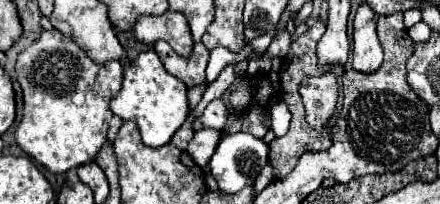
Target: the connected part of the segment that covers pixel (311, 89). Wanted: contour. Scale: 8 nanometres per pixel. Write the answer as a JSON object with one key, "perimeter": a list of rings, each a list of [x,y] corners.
{"perimeter":[[[323,74],[319,78],[305,78],[299,86],[303,104],[307,106],[307,124],[313,130],[329,130],[329,120],[335,114],[339,86],[335,76]]]}

